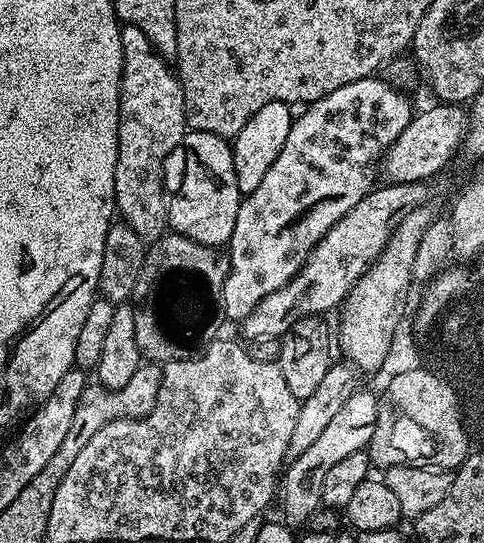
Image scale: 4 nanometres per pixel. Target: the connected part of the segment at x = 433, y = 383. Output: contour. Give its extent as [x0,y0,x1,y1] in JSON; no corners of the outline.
[367,368,465,472]

